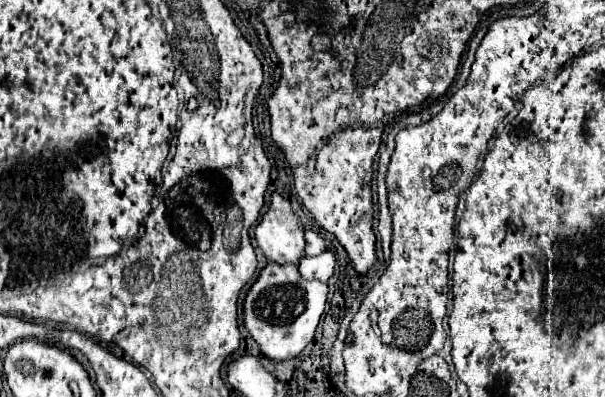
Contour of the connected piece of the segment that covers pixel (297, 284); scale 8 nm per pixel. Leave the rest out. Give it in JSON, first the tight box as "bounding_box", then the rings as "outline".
{"bounding_box":[244,262,328,362],"outline":[[[268,262],[244,300],[246,328],[270,360],[280,362],[296,358],[314,338],[316,326],[326,306],[326,294],[328,284],[320,280],[302,278],[298,262],[294,264]]]}

